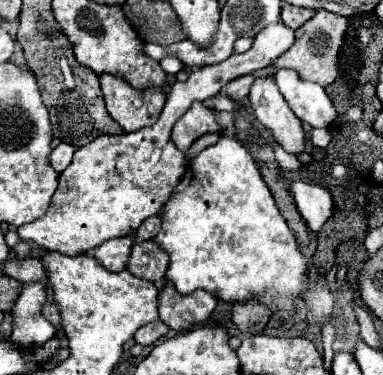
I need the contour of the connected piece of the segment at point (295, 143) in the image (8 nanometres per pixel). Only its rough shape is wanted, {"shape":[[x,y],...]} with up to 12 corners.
{"shape":[[254,78],[248,100],[286,152],[304,150],[302,122],[274,78]]}

